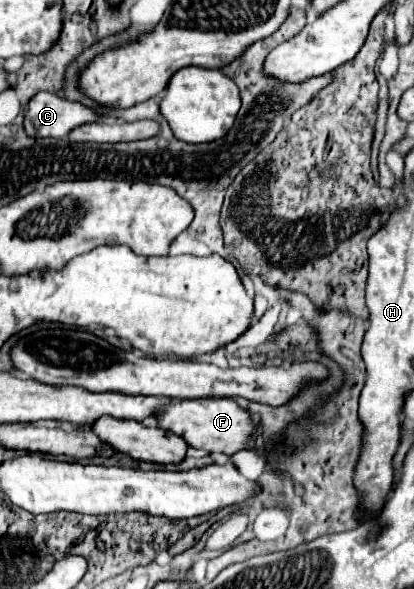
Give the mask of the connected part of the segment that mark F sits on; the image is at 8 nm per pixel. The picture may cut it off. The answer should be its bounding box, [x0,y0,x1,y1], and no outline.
[159,399,261,457]

